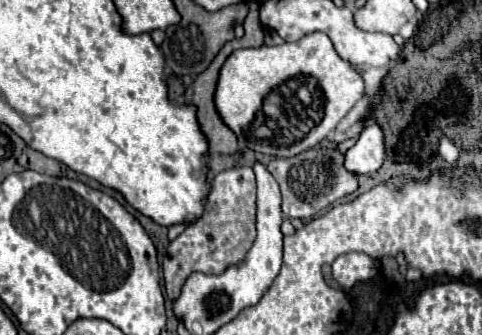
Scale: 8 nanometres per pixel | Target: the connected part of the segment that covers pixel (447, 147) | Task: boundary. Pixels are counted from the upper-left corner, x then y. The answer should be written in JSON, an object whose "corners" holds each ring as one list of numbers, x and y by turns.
{"corners":[[444,137,444,139,440,139,440,155,442,155,442,159,444,159,446,163,456,163,460,151,458,151,458,147,454,147,454,145]]}

